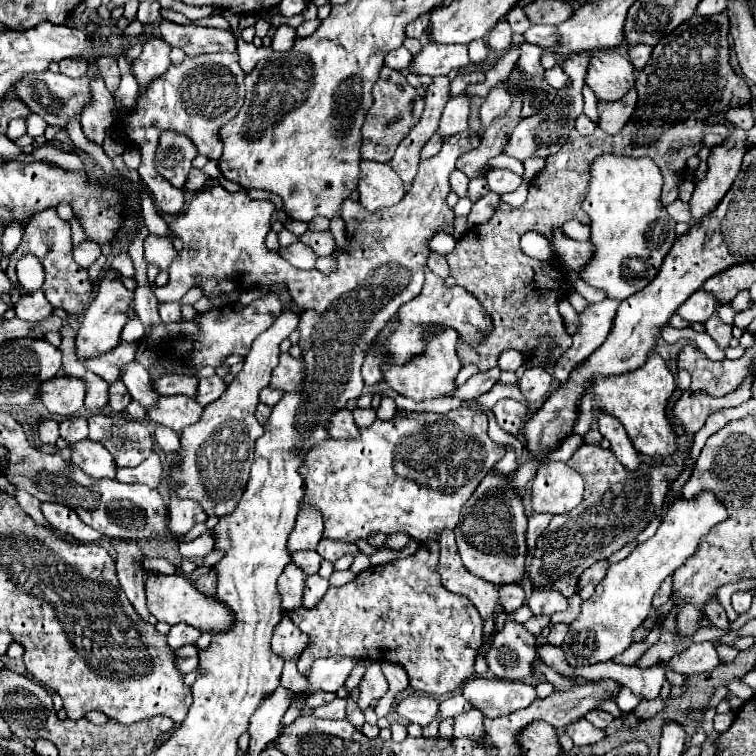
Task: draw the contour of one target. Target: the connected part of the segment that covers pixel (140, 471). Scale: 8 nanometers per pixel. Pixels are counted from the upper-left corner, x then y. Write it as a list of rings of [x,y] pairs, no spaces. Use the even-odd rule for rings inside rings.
[[[151,453],[151,457],[137,467],[119,467],[117,479],[123,483],[145,483],[145,485],[157,489],[165,479],[163,463],[157,453]]]

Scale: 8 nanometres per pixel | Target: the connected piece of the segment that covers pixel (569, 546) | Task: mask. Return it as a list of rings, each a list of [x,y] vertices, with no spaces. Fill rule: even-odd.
[[[585,443],[569,459],[569,467],[585,479],[585,497],[577,509],[553,517],[545,533],[537,539],[537,547],[527,569],[533,587],[551,587],[561,591],[565,597],[575,593],[579,575],[587,567],[635,541],[649,521],[661,513],[667,487],[681,473],[681,467],[657,463],[643,463],[639,471],[627,471],[611,449]]]

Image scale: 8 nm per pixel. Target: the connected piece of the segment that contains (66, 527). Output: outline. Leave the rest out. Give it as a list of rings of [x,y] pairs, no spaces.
[[[43,503],[41,511],[45,515],[45,519],[59,531],[63,533],[71,533],[75,539],[79,539],[81,543],[93,543],[97,539],[101,539],[101,533],[97,533],[95,529],[89,529],[89,525],[85,525],[79,515],[59,503]]]

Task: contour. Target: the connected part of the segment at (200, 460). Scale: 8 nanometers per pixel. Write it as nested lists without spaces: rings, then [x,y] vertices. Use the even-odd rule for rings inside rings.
[[[295,307],[283,309],[275,323],[261,333],[245,357],[243,369],[237,373],[225,393],[205,407],[201,421],[197,425],[185,427],[181,437],[181,467],[169,471],[169,481],[183,483],[177,493],[181,497],[195,497],[207,511],[207,515],[229,515],[237,509],[237,503],[245,491],[249,469],[253,463],[255,441],[263,435],[263,425],[255,419],[255,407],[259,403],[259,393],[271,381],[271,371],[279,363],[279,343],[287,339],[299,325],[299,313]]]

